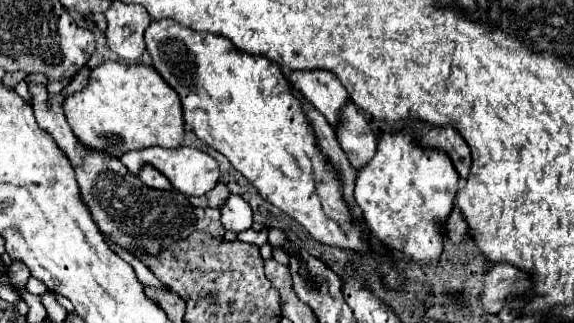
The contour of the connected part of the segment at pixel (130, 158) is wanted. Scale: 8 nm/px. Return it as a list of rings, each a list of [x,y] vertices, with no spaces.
[[[152,146],[152,148],[144,148],[140,152],[126,152],[120,160],[132,174],[138,174],[142,164],[152,164],[156,170],[160,170],[172,182],[174,190],[182,192],[188,198],[208,194],[218,184],[218,178],[220,178],[218,162],[210,154],[206,154],[206,152],[198,150],[198,148],[180,146],[180,148],[174,148],[174,150],[164,150],[160,146]]]

